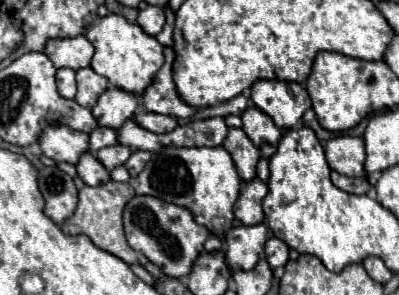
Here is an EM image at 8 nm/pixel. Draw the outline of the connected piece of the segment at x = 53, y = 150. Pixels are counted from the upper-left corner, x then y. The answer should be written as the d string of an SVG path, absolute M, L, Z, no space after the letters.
M49 126L39 144L47 158L77 164L79 158L89 150L89 134L75 132L67 126Z

